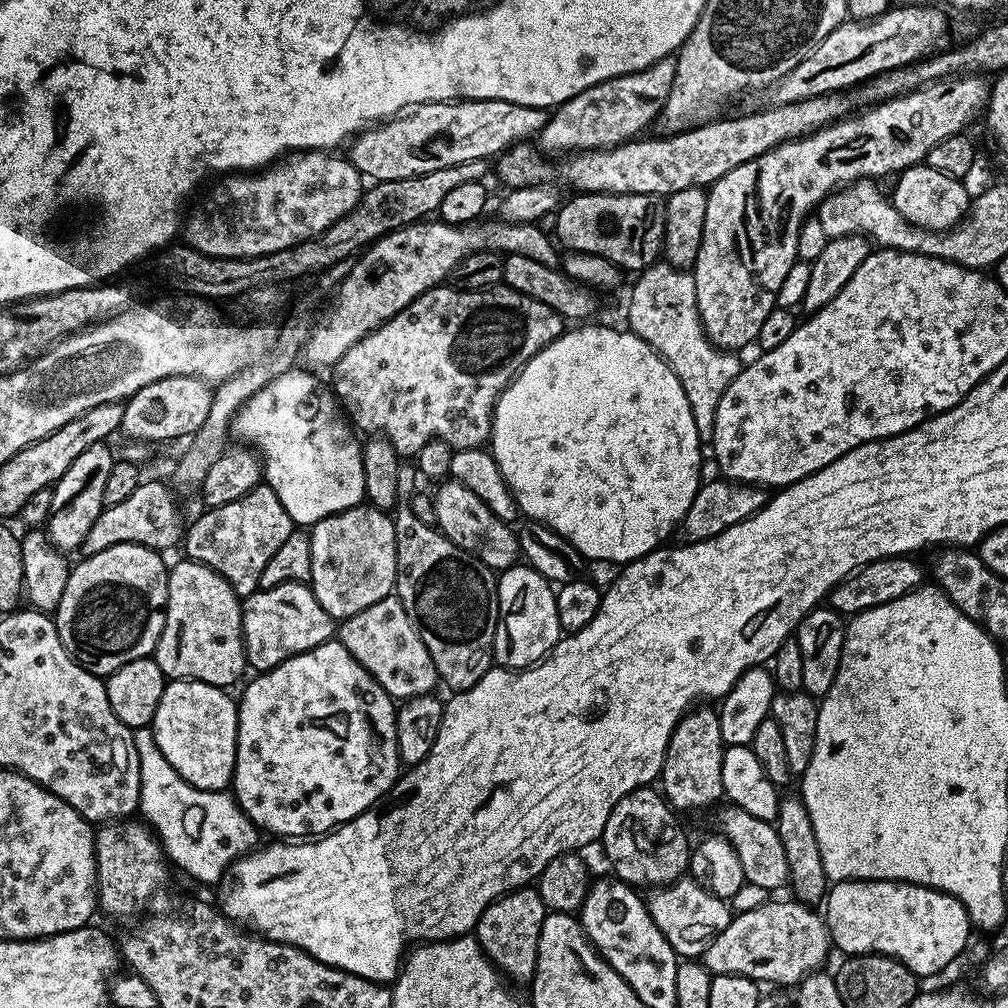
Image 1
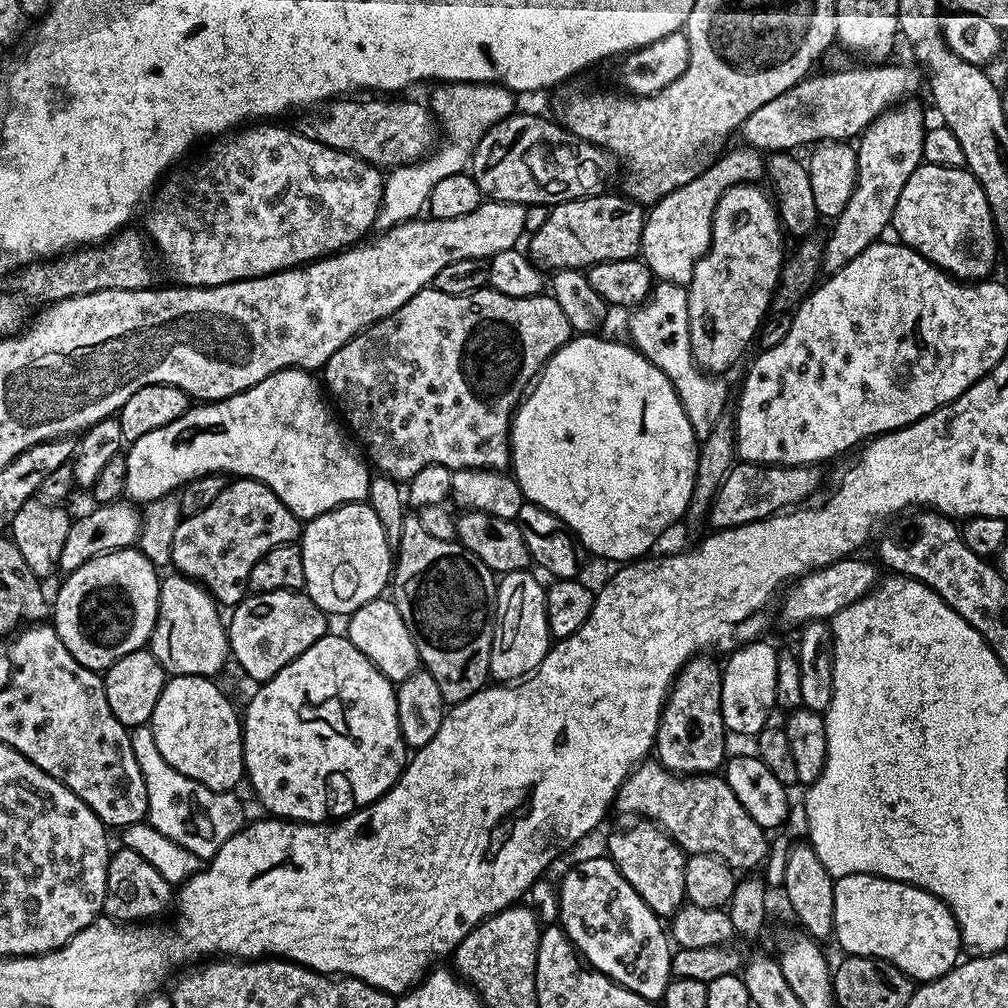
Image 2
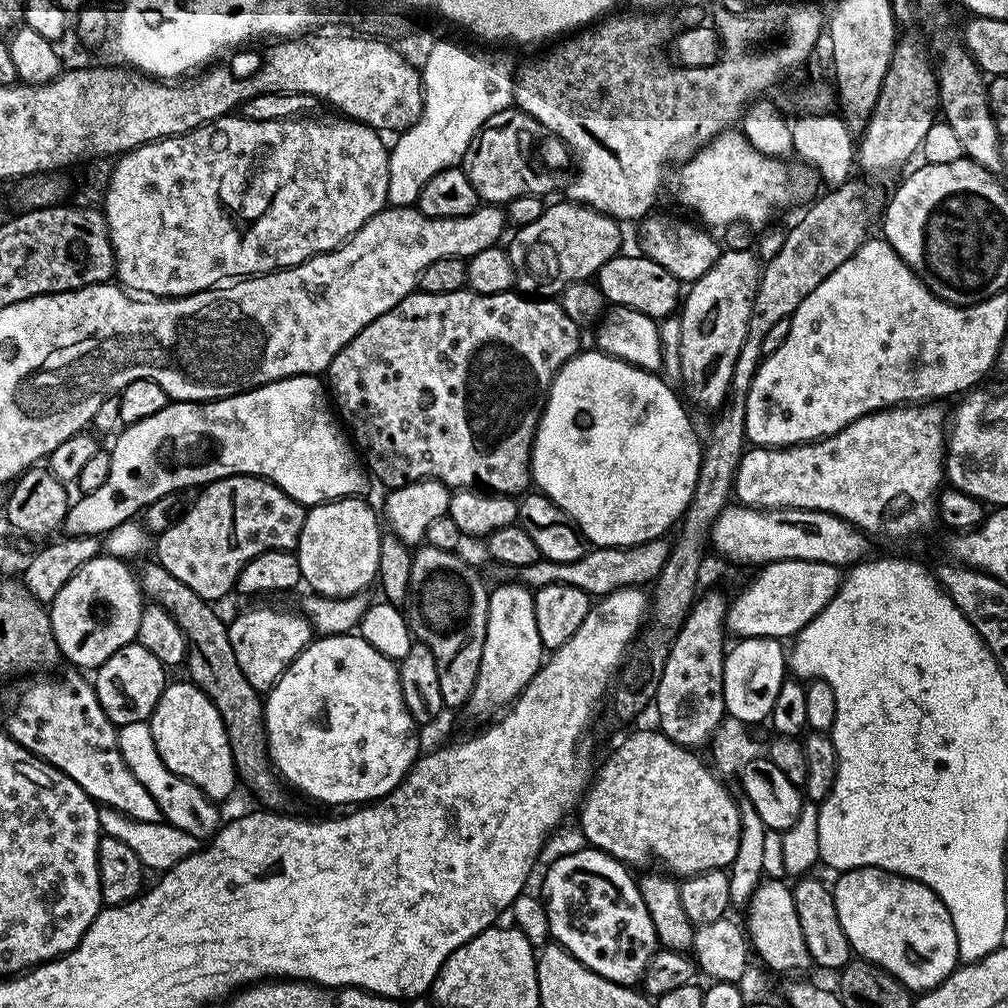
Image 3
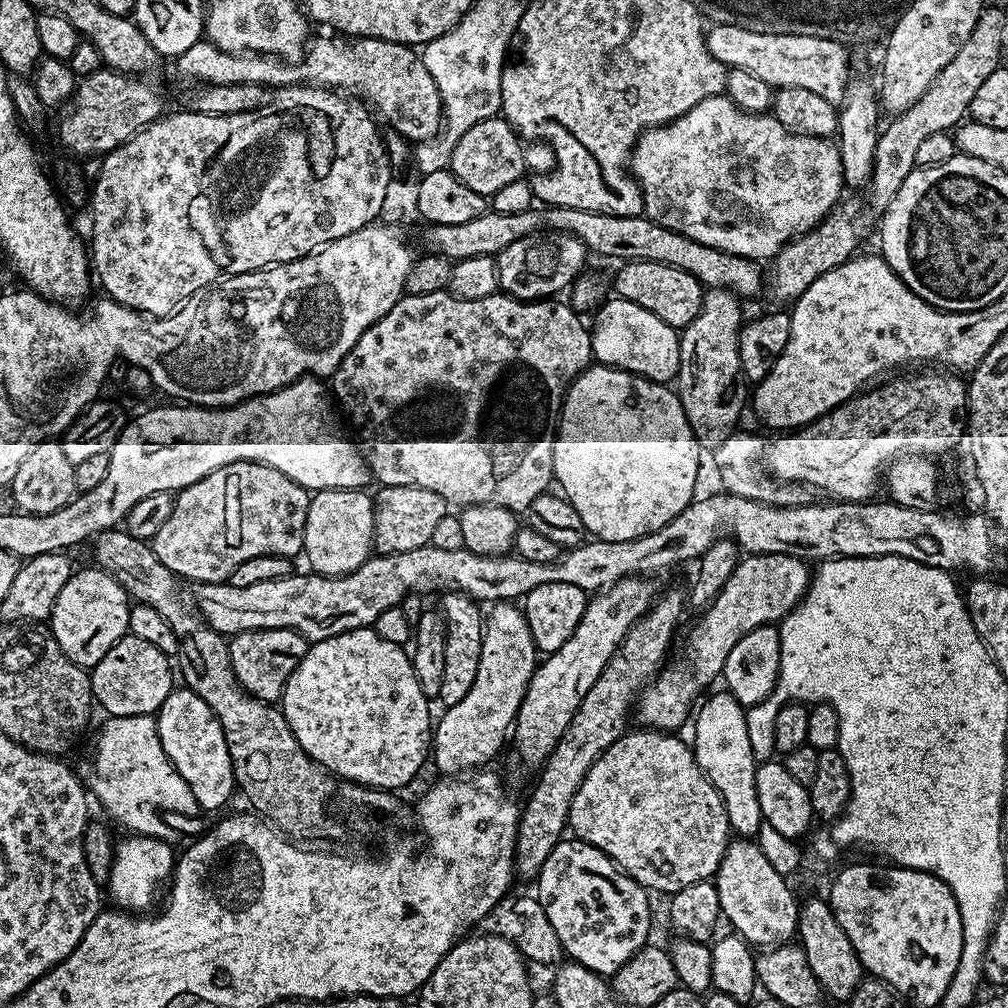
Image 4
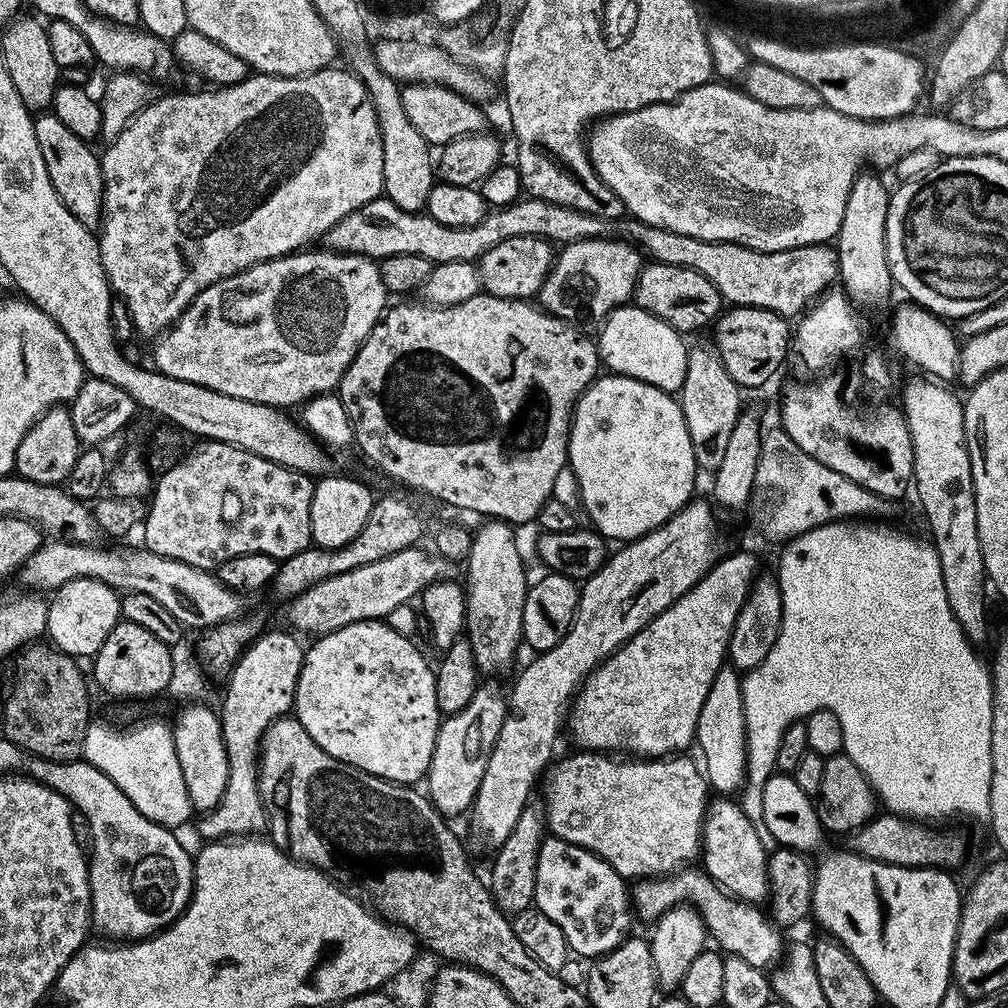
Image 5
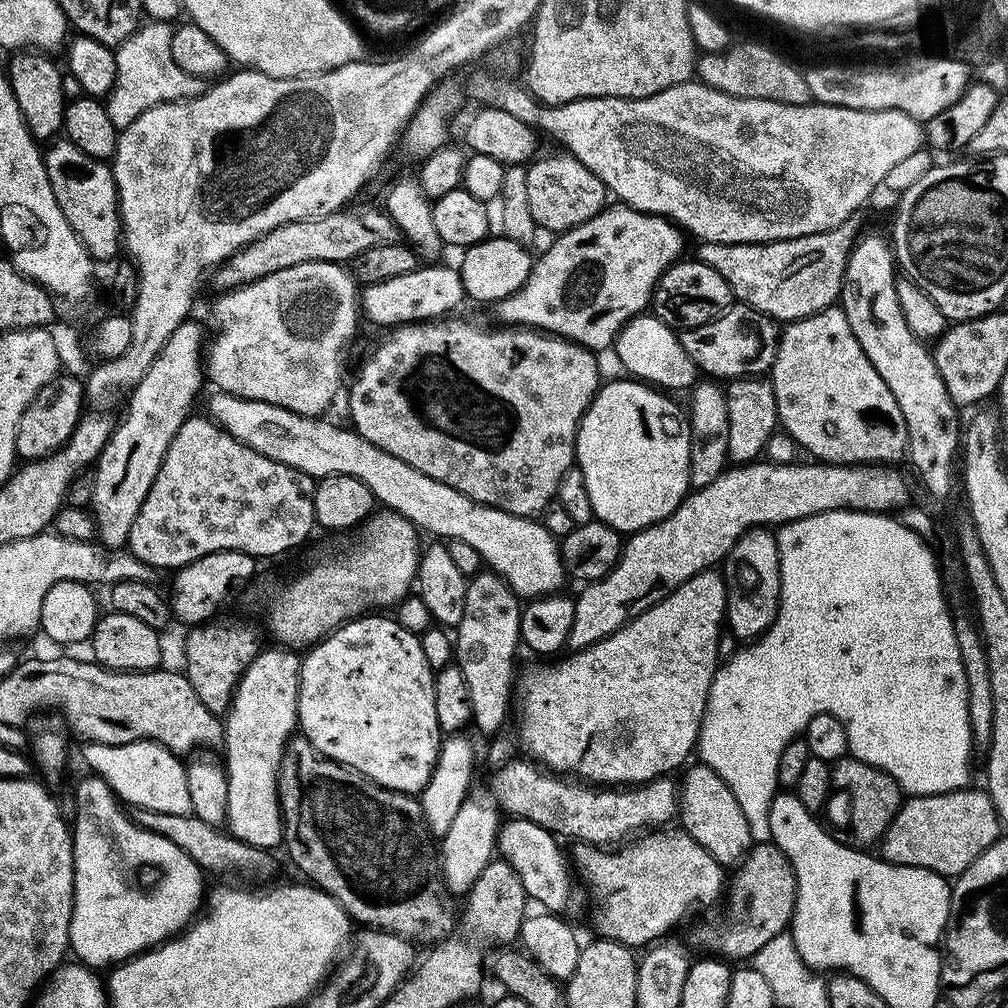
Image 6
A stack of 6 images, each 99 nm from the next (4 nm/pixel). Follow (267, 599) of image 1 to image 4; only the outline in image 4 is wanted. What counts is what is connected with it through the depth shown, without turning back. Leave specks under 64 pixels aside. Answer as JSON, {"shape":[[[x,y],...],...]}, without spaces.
{"shape":[[[289,628],[239,632],[228,640],[230,658],[238,682],[245,692],[257,698],[283,697],[286,682],[302,662],[302,658],[307,654],[309,647],[309,641]]]}

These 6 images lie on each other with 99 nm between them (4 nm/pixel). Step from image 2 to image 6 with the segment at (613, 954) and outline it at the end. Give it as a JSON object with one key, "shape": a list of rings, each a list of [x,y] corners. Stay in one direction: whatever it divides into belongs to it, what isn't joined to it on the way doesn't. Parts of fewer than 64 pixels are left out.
{"shape":[[[508,818],[500,826],[498,852],[507,864],[514,866],[514,870],[522,878],[522,886],[528,894],[529,901],[536,903],[537,900],[541,904],[539,907],[547,910],[549,913],[564,914],[572,904],[572,876],[574,880],[574,872],[570,867],[569,857],[566,855],[566,852],[560,849],[559,842],[561,843],[553,833],[548,832],[534,822],[519,818]]]}

